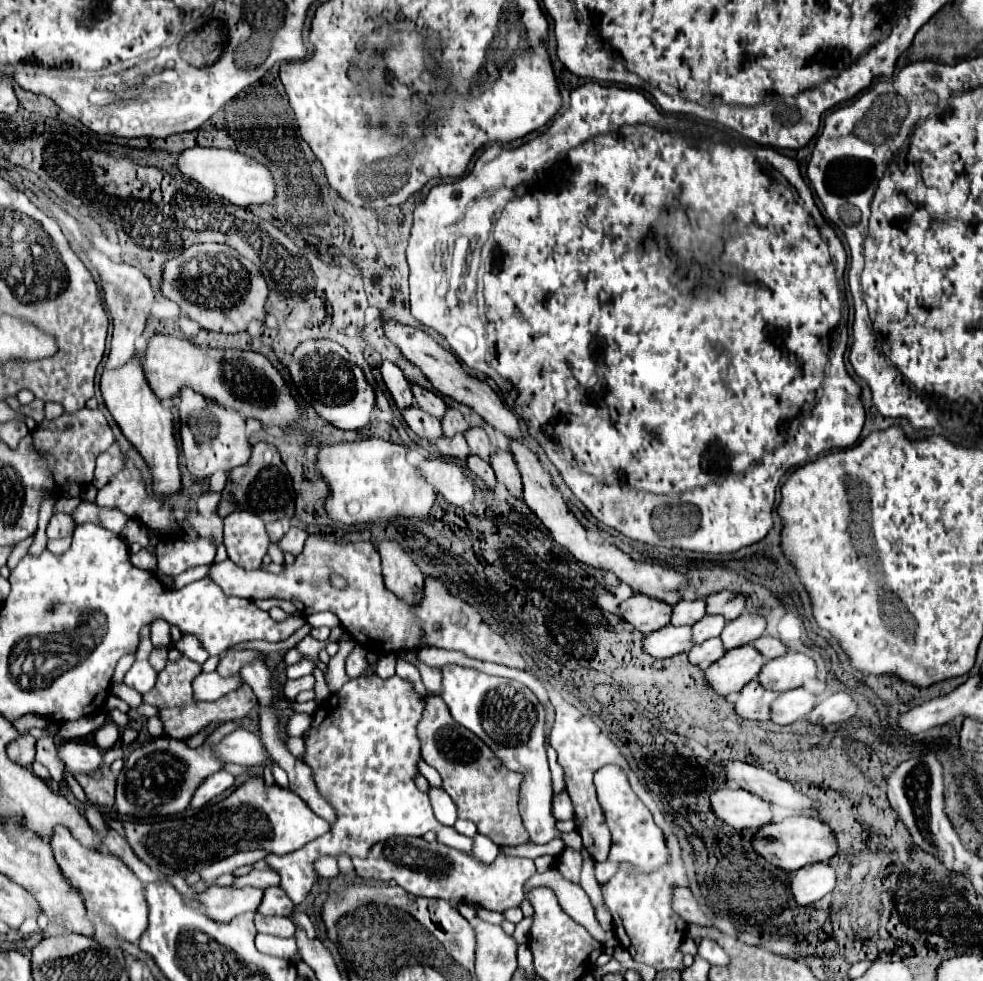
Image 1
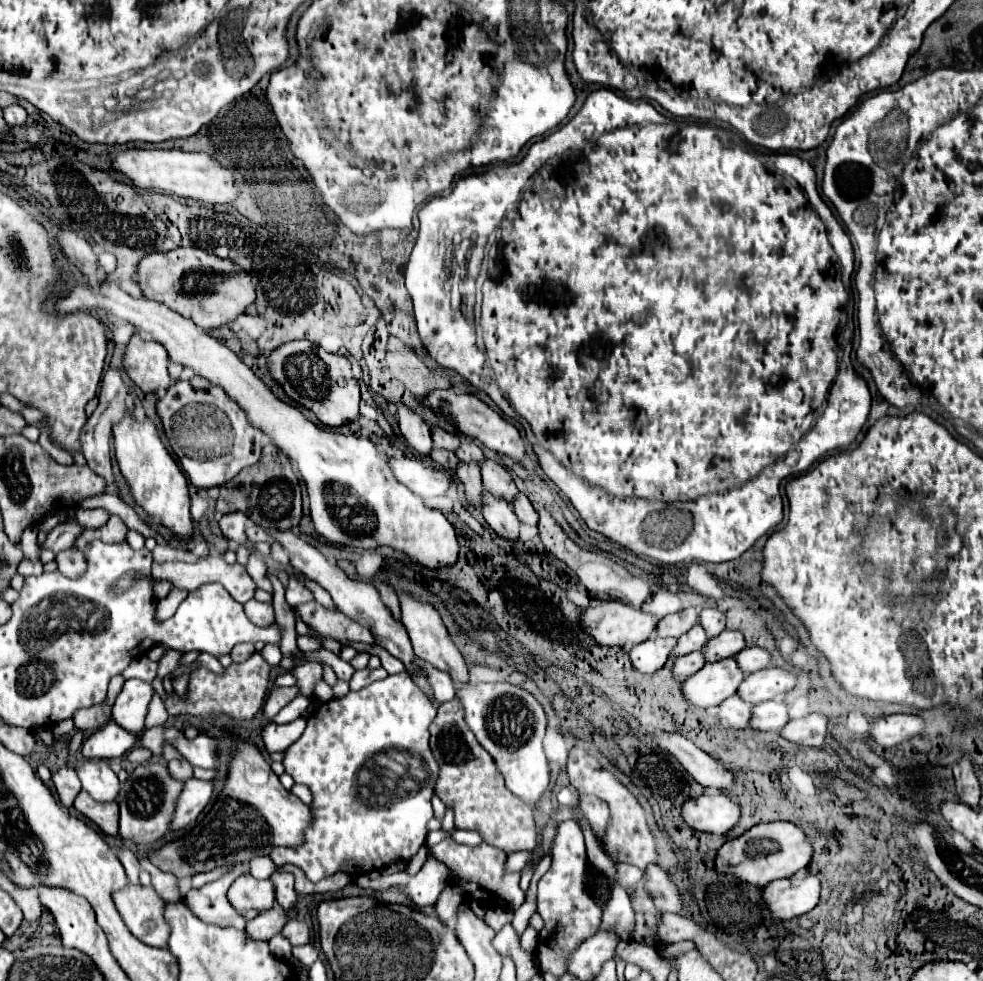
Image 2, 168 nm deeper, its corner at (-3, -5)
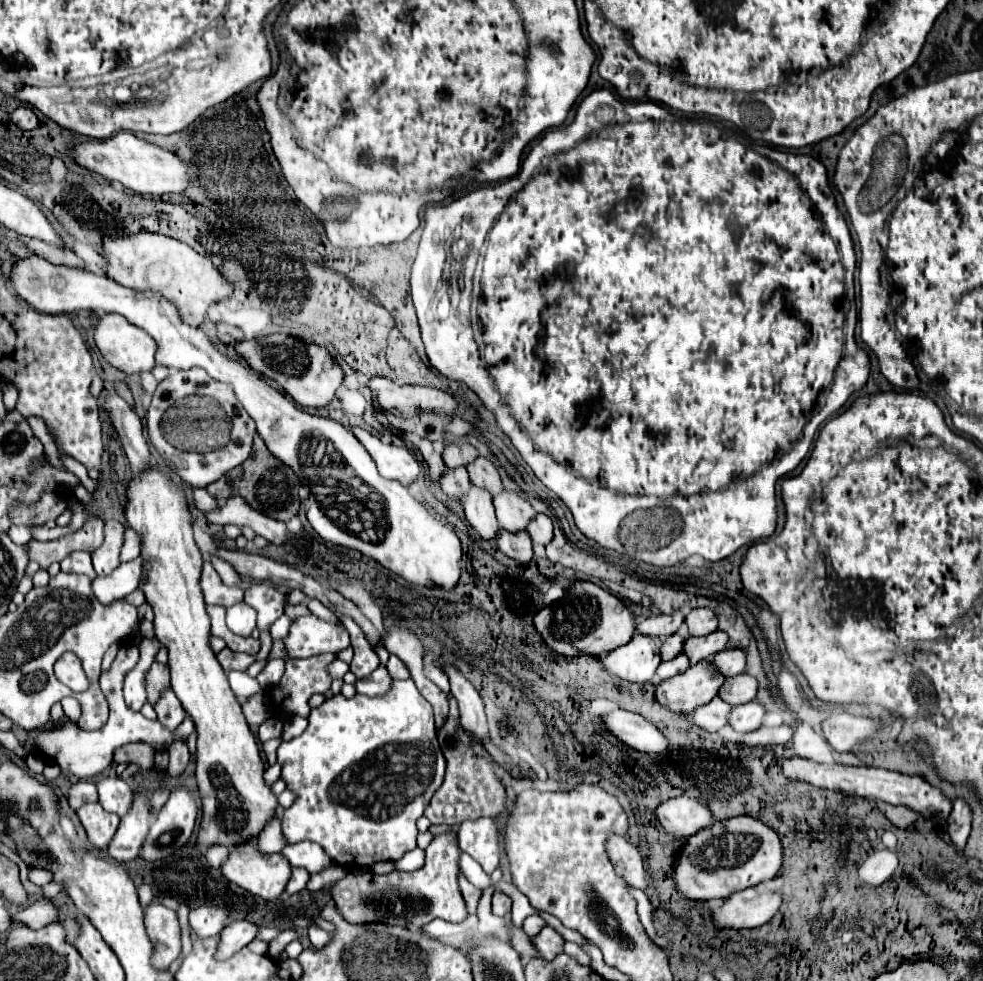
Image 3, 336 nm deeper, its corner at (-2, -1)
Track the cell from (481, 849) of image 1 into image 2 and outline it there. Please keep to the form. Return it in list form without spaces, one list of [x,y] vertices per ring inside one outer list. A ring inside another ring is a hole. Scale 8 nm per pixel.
[[[456,829],[452,839],[456,839],[458,843],[466,843],[466,845],[480,845],[480,843],[484,843],[480,833],[476,833],[476,831],[462,831],[462,829]]]

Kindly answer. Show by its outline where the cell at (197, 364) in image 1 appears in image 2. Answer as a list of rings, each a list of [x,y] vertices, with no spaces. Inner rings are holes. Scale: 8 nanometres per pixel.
[[[132,335],[128,349],[124,353],[124,367],[128,377],[144,391],[156,393],[158,389],[168,389],[178,379],[172,379],[168,373],[168,351],[158,341],[144,341],[142,337]]]

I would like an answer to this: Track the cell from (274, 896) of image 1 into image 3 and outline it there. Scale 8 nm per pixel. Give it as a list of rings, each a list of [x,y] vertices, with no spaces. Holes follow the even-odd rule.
[[[249,921],[229,923],[229,925],[219,933],[219,945],[217,945],[215,955],[217,955],[219,959],[231,957],[235,951],[243,949],[249,941],[255,939],[255,931],[257,931],[257,925],[253,925],[253,923],[249,923]]]

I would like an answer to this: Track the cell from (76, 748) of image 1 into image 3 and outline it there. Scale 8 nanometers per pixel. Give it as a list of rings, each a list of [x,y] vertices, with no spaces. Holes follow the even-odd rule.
[[[121,777],[101,779],[97,783],[97,791],[99,791],[99,803],[103,805],[105,811],[123,817],[123,813],[127,813],[127,809],[131,809],[133,791]]]

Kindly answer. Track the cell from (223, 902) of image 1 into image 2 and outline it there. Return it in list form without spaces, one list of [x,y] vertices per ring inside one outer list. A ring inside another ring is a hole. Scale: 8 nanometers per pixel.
[[[252,875],[238,877],[228,889],[228,901],[238,913],[266,911],[274,907],[274,885],[270,879],[258,881]]]

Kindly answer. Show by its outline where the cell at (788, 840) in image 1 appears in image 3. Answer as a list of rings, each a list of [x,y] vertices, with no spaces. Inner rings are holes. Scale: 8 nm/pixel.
[[[733,817],[717,821],[713,827],[701,829],[679,847],[673,865],[673,883],[681,899],[715,901],[729,897],[735,891],[755,887],[761,881],[773,879],[781,871],[783,847],[777,833],[753,817]],[[723,825],[723,833],[719,827]]]

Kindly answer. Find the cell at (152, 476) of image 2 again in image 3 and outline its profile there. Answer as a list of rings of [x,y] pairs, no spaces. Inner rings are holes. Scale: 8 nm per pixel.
[[[157,467],[151,471],[143,473],[139,481],[133,481],[129,487],[129,503],[125,509],[125,517],[129,527],[139,533],[141,537],[141,559],[145,559],[143,571],[145,579],[139,583],[139,589],[145,593],[147,603],[153,607],[155,613],[155,637],[161,641],[161,645],[167,647],[169,651],[169,667],[171,667],[171,687],[175,695],[179,697],[183,709],[189,713],[189,717],[195,723],[197,729],[197,785],[199,785],[199,795],[203,803],[203,829],[199,827],[197,833],[197,847],[205,851],[213,843],[221,843],[227,847],[233,847],[235,843],[243,843],[247,839],[259,837],[263,827],[271,817],[275,817],[279,811],[277,797],[271,793],[271,787],[265,785],[263,781],[263,771],[265,765],[259,755],[257,739],[249,731],[249,725],[245,721],[245,715],[241,711],[241,705],[237,697],[233,695],[227,675],[219,661],[215,659],[215,653],[209,645],[211,637],[211,619],[205,611],[205,601],[203,601],[203,591],[199,585],[201,577],[201,553],[199,547],[193,539],[193,529],[191,529],[191,515],[187,511],[185,497],[181,491],[175,489],[171,479]]]

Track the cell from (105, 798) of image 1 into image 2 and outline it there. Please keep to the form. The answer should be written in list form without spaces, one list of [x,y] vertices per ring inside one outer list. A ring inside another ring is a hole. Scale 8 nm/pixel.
[[[84,789],[78,793],[74,801],[76,811],[80,811],[84,817],[88,817],[92,823],[96,823],[104,833],[116,835],[118,833],[118,805],[116,801],[96,801],[84,793]]]

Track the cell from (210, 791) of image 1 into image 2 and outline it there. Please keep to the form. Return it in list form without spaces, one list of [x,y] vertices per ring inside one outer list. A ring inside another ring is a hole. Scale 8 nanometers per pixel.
[[[194,777],[188,779],[176,803],[176,811],[172,817],[172,829],[182,829],[188,823],[192,823],[202,813],[202,809],[208,805],[212,791],[214,791],[212,781],[200,781]]]

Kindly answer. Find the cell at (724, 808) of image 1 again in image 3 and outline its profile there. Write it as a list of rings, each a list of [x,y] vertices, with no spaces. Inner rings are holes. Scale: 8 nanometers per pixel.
[[[687,795],[663,801],[655,809],[655,819],[667,833],[679,837],[691,837],[713,823],[709,809]]]

